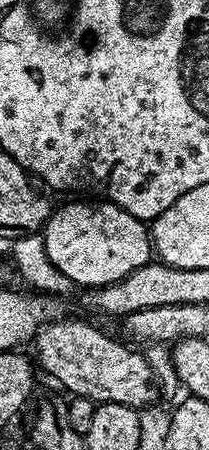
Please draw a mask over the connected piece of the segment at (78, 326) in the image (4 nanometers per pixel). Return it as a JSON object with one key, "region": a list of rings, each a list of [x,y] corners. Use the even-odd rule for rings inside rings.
{"region":[[[59,317],[56,322],[43,326],[32,339],[32,347],[38,353],[37,365],[51,374],[60,385],[76,398],[87,398],[95,404],[111,402],[135,408],[150,406],[160,395],[160,383],[145,353],[137,354],[122,342],[109,338],[90,322],[78,318]]]}

